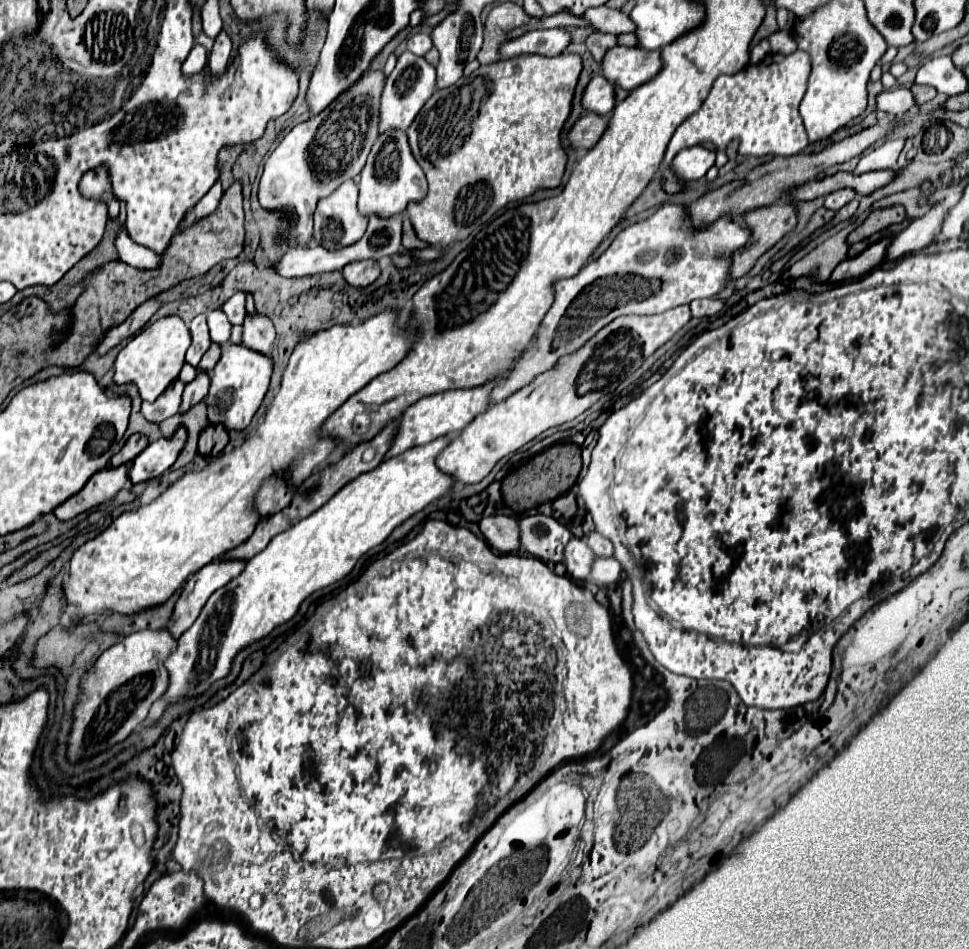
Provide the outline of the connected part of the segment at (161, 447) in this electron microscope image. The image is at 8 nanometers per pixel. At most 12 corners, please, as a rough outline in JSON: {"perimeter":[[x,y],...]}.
{"perimeter":[[171,439],[149,443],[129,465],[129,481],[161,477],[187,441]]}

